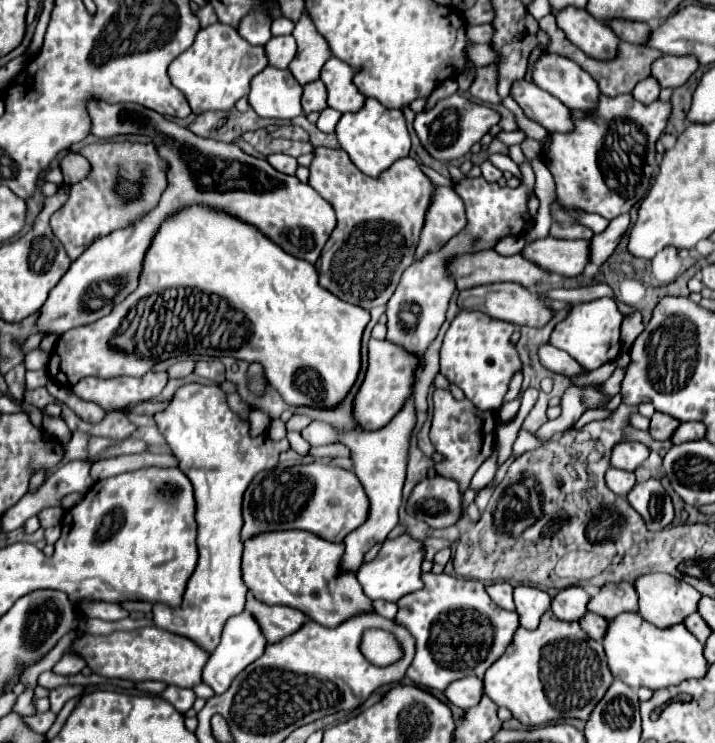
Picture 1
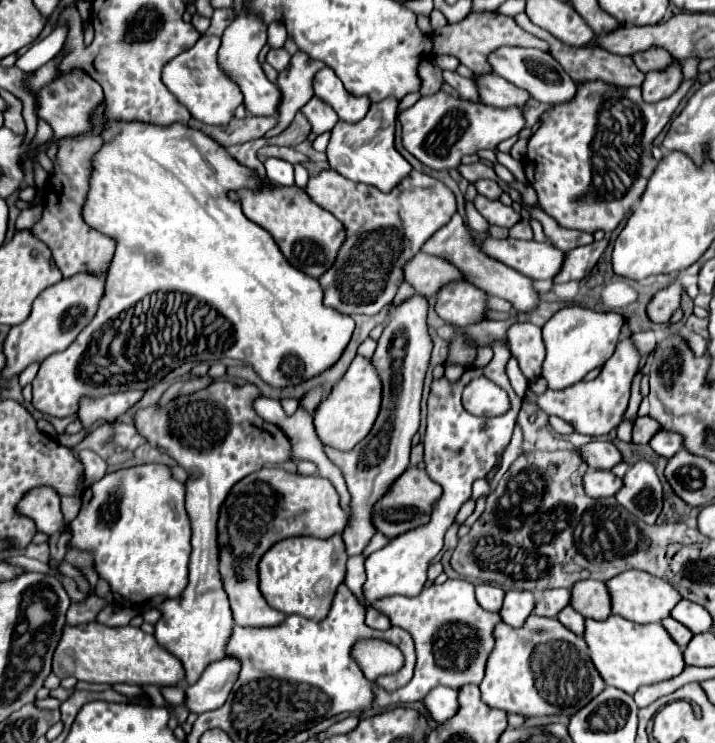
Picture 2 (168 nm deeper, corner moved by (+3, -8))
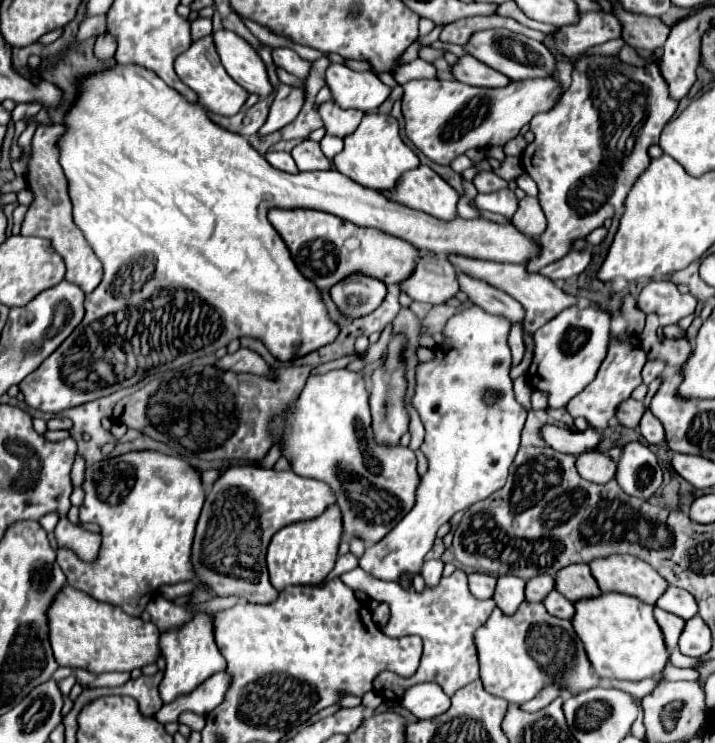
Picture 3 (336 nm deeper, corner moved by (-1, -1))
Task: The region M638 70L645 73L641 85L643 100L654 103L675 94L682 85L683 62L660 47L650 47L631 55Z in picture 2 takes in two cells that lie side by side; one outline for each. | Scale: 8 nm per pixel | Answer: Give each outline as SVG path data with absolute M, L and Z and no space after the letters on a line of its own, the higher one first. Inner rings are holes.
M650 47L645 51L636 52L631 57L642 73L665 71L670 64L673 64L673 56L660 47Z
M673 59L673 64L665 71L645 73L645 80L641 85L643 100L654 103L675 94L683 83L682 64L682 61Z

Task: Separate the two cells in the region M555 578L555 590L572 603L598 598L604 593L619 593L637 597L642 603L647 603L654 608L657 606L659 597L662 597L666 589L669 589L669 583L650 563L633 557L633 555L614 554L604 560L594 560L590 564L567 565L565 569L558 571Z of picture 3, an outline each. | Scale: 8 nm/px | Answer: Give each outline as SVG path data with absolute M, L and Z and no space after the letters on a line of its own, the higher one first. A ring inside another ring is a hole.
M617 555L590 564L602 593L619 593L637 597L652 608L657 606L669 583L646 561L633 555Z
M589 564L567 565L565 569L558 571L555 578L555 590L572 603L598 598L603 594Z

